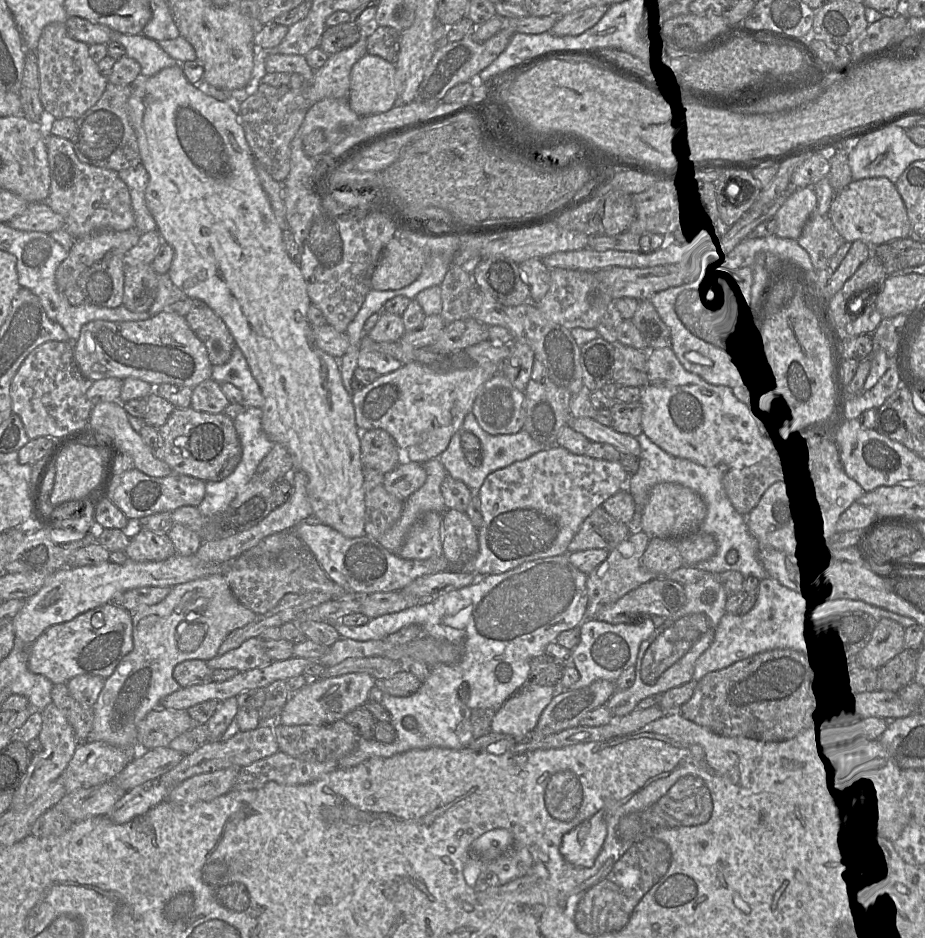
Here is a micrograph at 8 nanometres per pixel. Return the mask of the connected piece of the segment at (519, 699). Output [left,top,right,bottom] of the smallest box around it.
[491,682,564,738]

